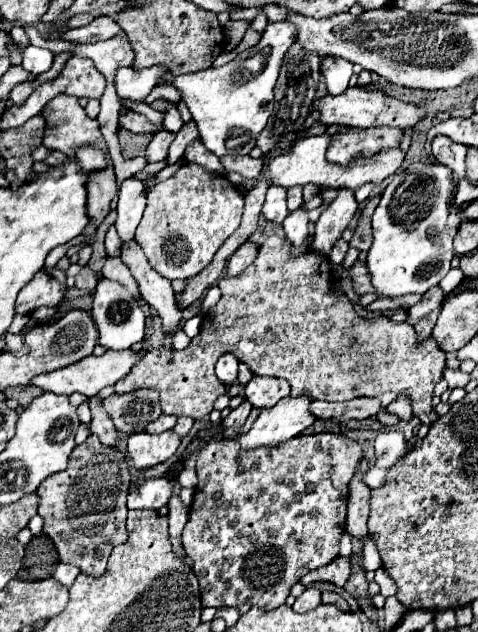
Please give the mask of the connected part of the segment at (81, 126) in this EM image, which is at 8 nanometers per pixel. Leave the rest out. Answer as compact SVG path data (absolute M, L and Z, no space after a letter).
M59 94L47 104L43 118L49 122L47 134L43 136L43 144L49 150L73 156L79 146L99 146L107 152L99 122L87 116L85 108L79 106L79 98Z

